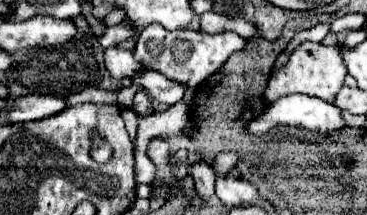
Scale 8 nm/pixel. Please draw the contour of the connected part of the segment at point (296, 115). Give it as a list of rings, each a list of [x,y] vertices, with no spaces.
[[[290,94],[286,98],[280,98],[272,104],[268,104],[260,116],[256,116],[252,122],[246,124],[246,132],[250,136],[264,138],[276,126],[302,126],[304,130],[308,130],[312,134],[320,134],[320,136],[328,136],[328,134],[334,134],[334,132],[346,128],[340,110],[336,110],[332,104],[328,104],[320,98],[312,98],[306,94]]]

